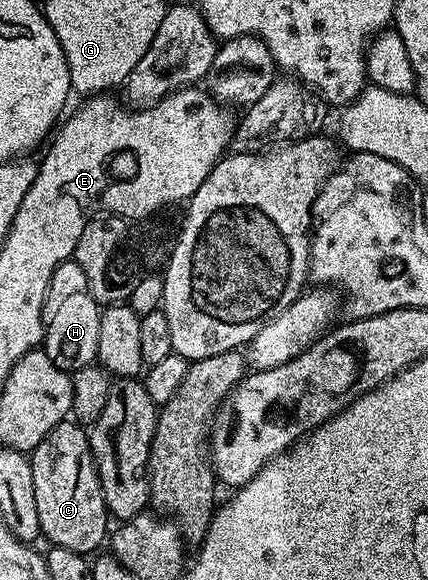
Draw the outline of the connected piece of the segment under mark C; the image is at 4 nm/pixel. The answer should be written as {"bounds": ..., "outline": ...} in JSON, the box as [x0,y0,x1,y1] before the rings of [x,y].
{"bounds":[31,421,111,556],"outline":[[[66,421],[55,425],[55,429],[51,433],[47,433],[47,437],[43,437],[43,441],[39,441],[39,445],[31,452],[31,462],[35,477],[35,506],[39,508],[41,535],[49,538],[48,542],[54,547],[71,549],[84,556],[88,556],[89,551],[96,552],[98,550],[96,547],[104,539],[106,542],[107,536],[110,534],[111,516],[103,497],[101,478],[93,463],[88,430],[77,421]]]}

